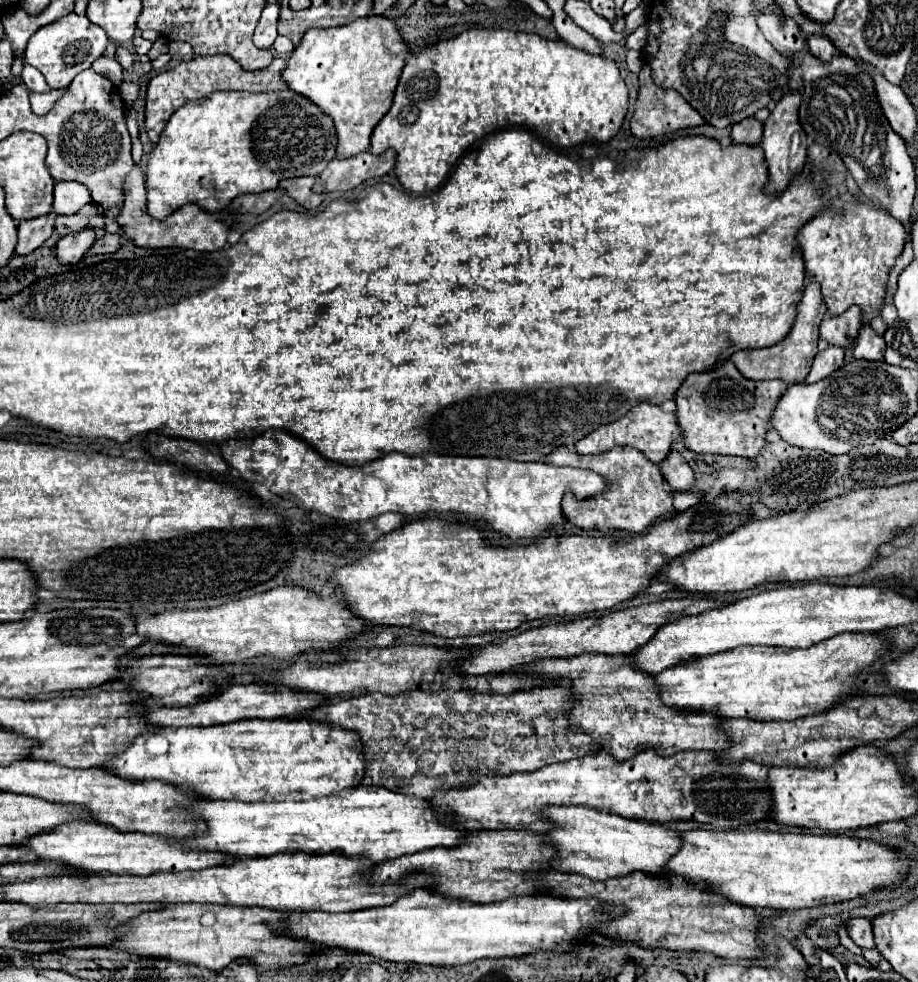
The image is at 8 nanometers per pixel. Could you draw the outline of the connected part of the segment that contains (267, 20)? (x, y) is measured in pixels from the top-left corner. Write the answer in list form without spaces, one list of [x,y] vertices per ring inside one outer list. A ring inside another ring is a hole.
[[[273,2],[269,6],[265,6],[263,14],[261,14],[261,20],[255,28],[255,34],[253,34],[253,42],[257,48],[271,48],[275,38],[277,38],[277,20],[279,20],[279,4]]]

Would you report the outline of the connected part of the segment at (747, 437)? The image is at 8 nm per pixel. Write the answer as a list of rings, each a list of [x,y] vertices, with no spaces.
[[[731,360],[715,370],[689,374],[675,394],[675,416],[687,450],[755,458],[767,444],[765,432],[771,428],[769,416],[781,398],[781,392],[785,392],[785,386],[787,384],[781,380],[747,380]]]

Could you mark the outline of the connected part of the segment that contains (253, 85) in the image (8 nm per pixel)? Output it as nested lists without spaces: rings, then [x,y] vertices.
[[[195,56],[189,62],[181,62],[173,70],[161,72],[149,80],[147,86],[147,106],[145,106],[145,132],[151,144],[159,142],[159,136],[169,122],[171,114],[181,108],[187,100],[201,100],[215,90],[249,90],[249,92],[265,92],[265,90],[285,90],[287,84],[281,78],[285,68],[285,60],[275,58],[265,70],[261,72],[245,72],[231,56]]]

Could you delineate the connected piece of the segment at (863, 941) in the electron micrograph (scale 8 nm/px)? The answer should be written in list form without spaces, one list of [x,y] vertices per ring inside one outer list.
[[[853,918],[847,926],[849,936],[853,938],[853,942],[861,948],[875,948],[875,940],[873,940],[873,928],[871,922],[865,918]]]

